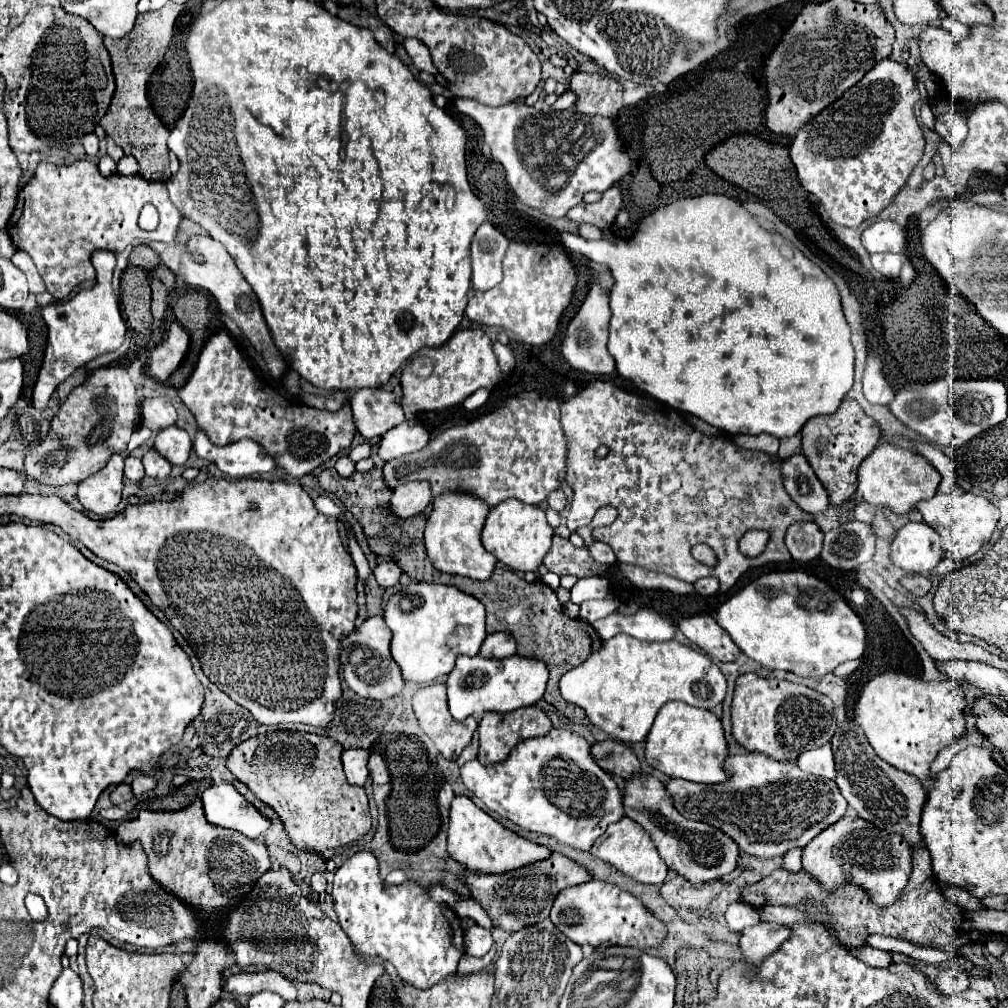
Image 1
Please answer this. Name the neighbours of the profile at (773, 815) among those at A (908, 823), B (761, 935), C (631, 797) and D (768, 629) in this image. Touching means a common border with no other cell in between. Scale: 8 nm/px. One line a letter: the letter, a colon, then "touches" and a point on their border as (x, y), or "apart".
A: touches (841, 794)
B: apart
C: touches (716, 828)
D: apart

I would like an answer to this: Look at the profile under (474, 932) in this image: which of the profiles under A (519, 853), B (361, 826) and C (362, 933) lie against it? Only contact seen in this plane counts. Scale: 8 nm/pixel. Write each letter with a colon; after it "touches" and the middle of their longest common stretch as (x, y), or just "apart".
A: apart
B: apart
C: touches (463, 942)

